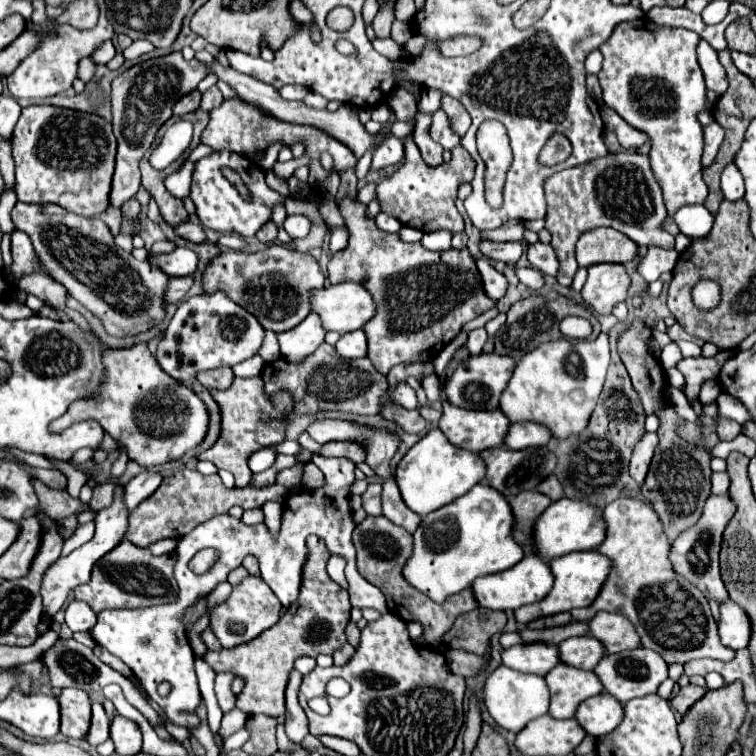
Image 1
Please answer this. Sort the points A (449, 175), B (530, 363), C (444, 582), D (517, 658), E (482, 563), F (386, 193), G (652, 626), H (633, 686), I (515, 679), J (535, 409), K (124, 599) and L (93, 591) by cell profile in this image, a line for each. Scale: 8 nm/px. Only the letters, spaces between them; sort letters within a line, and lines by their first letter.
A F
B J
C E
D
G
H
I
K L

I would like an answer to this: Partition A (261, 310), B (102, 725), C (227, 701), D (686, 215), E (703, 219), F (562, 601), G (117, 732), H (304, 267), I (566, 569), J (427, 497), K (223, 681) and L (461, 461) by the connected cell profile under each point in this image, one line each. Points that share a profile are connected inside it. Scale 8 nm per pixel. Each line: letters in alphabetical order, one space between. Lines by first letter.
A H
B
C K
D E
F I
G
J L

